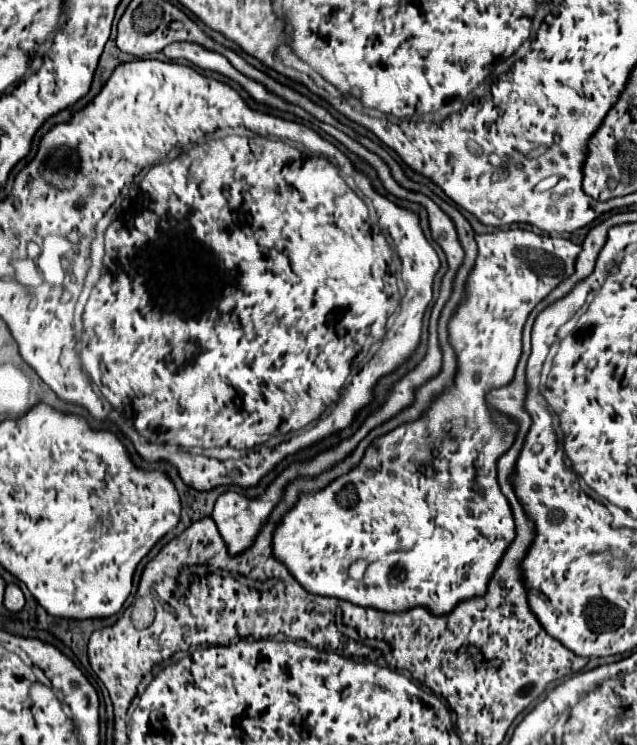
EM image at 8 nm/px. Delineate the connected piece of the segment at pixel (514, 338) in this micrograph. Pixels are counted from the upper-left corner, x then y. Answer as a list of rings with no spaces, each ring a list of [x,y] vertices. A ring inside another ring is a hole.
[[[523,228],[479,234],[475,242],[477,260],[465,282],[465,298],[447,324],[449,344],[457,356],[453,386],[445,388],[445,392],[433,400],[429,412],[417,422],[401,424],[389,434],[375,438],[361,462],[347,474],[335,478],[319,492],[301,494],[297,504],[283,514],[273,532],[273,556],[287,566],[289,574],[309,594],[339,598],[381,612],[407,612],[423,606],[435,616],[443,616],[453,612],[463,600],[485,596],[495,568],[515,540],[515,518],[497,484],[497,460],[513,444],[519,424],[503,412],[493,410],[485,396],[493,388],[507,386],[513,380],[521,358],[521,330],[527,316],[551,290],[575,272],[581,246],[561,236],[535,234]],[[441,434],[447,434],[445,440],[437,446],[429,446],[429,442]],[[425,458],[435,462],[435,472],[433,468],[421,470],[415,464],[415,460]],[[359,558],[367,558],[371,564],[363,580],[351,580],[347,570],[351,562]]]

